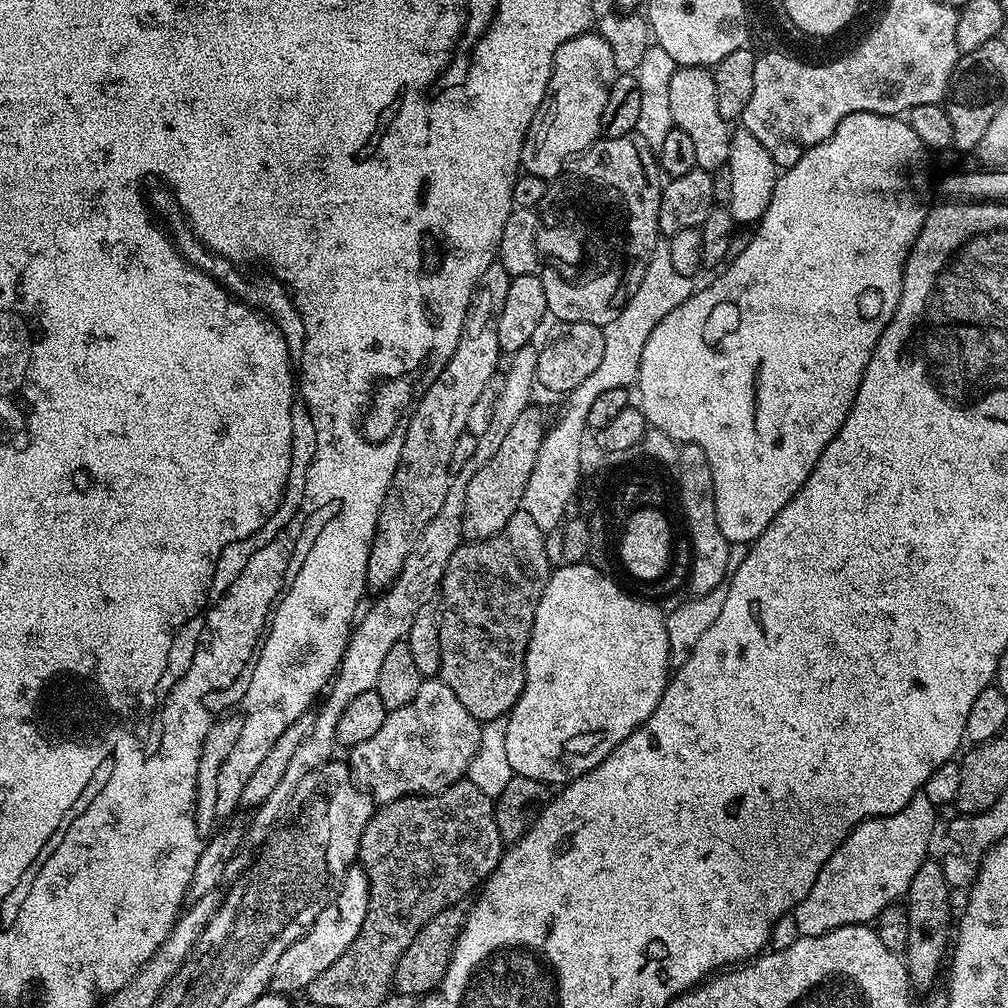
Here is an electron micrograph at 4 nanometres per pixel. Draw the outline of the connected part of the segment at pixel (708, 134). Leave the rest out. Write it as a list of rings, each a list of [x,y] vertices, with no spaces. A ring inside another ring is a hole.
[[[677,67],[670,79],[670,111],[675,127],[684,131],[694,146],[698,168],[703,172],[714,173],[727,165],[732,132],[729,121],[718,114],[718,90],[714,87],[714,78],[708,68]]]

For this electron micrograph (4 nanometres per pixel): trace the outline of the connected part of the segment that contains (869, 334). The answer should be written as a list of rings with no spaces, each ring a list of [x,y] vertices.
[[[859,112],[842,118],[838,130],[834,130],[830,138],[806,150],[794,166],[777,175],[774,194],[770,194],[770,206],[766,206],[766,214],[755,225],[750,246],[746,246],[740,257],[731,260],[713,284],[706,285],[701,292],[700,289],[693,291],[682,306],[670,310],[670,314],[654,326],[650,338],[646,338],[638,381],[640,408],[649,420],[647,423],[670,434],[672,440],[702,446],[710,461],[710,474],[714,474],[714,510],[718,514],[718,526],[731,545],[751,544],[766,526],[770,526],[770,522],[774,522],[778,510],[782,510],[782,506],[798,494],[806,478],[810,478],[818,458],[822,458],[822,450],[826,450],[834,434],[842,430],[842,422],[846,422],[846,414],[850,414],[850,406],[854,406],[858,386],[862,386],[862,374],[866,374],[866,366],[870,366],[870,354],[874,354],[874,346],[878,346],[878,338],[882,338],[882,330],[886,330],[900,301],[906,258],[928,217],[930,199],[924,155],[924,143],[918,134],[914,134],[907,119],[873,112]]]

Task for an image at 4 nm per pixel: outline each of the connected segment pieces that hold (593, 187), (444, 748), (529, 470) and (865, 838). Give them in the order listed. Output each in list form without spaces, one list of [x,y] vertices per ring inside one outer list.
[[[634,131],[628,136],[618,138],[601,138],[581,152],[574,160],[564,165],[563,172],[549,183],[544,201],[540,204],[538,215],[540,217],[540,255],[542,263],[538,275],[542,287],[546,290],[546,302],[551,319],[556,322],[590,322],[591,324],[605,325],[614,322],[626,306],[626,302],[638,290],[638,282],[642,282],[642,274],[646,274],[646,266],[650,266],[650,254],[654,254],[656,241],[661,239],[662,233],[658,226],[658,206],[660,205],[660,190],[662,187],[662,173],[658,163],[658,156],[644,138]]]
[[[439,678],[421,679],[418,694],[406,706],[389,712],[386,722],[374,738],[366,738],[366,742],[355,745],[351,749],[352,760],[350,767],[357,784],[363,786],[370,793],[377,805],[383,806],[394,802],[403,796],[422,796],[433,792],[440,792],[449,788],[459,780],[465,779],[470,762],[476,757],[480,745],[481,721],[476,720],[458,702],[458,697],[450,686],[446,686]]]
[[[530,406],[518,414],[514,426],[506,430],[506,438],[502,438],[502,446],[498,446],[498,454],[474,474],[470,486],[466,490],[466,510],[462,518],[462,530],[464,540],[485,540],[510,518],[514,518],[516,512],[521,511],[524,495],[526,494],[526,482],[530,482],[530,474],[534,474],[534,461],[538,459],[538,446],[542,446],[542,438],[546,431],[544,424],[544,412],[537,406]]]
[[[918,794],[894,814],[862,821],[844,839],[842,846],[838,846],[838,850],[830,854],[830,858],[820,867],[814,886],[810,886],[810,894],[806,894],[806,898],[802,898],[802,902],[794,909],[797,933],[800,936],[821,936],[830,930],[851,924],[871,925],[876,915],[886,910],[886,906],[907,897],[910,882],[914,882],[914,874],[918,874],[918,866],[922,866],[925,860],[929,859],[928,847],[932,844],[932,831],[936,828],[936,814],[938,808],[930,799]]]

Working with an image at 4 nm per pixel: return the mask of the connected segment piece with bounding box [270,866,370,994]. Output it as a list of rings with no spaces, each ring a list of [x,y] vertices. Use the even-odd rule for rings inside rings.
[[[353,866],[348,869],[346,878],[330,906],[326,906],[326,910],[322,910],[322,914],[314,918],[306,934],[302,934],[302,938],[298,938],[286,950],[282,950],[282,958],[274,962],[271,991],[281,994],[303,993],[310,986],[310,982],[314,982],[314,978],[322,974],[322,970],[334,966],[334,962],[338,962],[338,958],[342,958],[342,954],[350,950],[354,938],[358,938],[358,930],[362,930],[362,922],[366,922],[366,910],[369,906],[368,876],[363,868]]]

